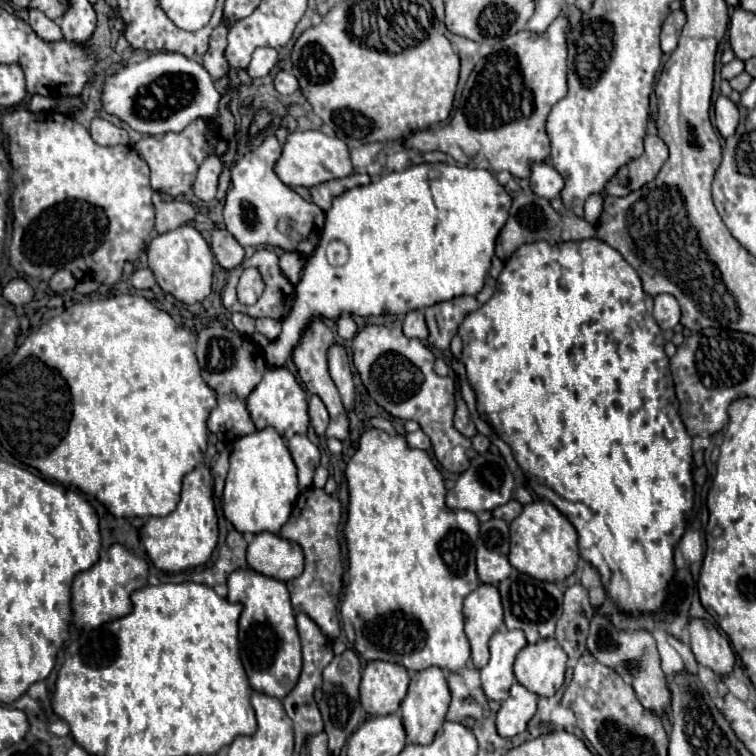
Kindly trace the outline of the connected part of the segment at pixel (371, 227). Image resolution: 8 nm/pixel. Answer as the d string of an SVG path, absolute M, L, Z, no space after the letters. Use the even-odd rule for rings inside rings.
M448 164L410 166L404 172L384 174L376 182L356 186L336 196L330 210L326 212L324 230L316 252L306 260L304 276L296 284L294 306L290 316L282 322L280 340L276 338L264 348L268 366L284 366L284 362L300 342L304 328L310 326L312 318L334 319L344 312L356 316L404 316L424 306L428 308L462 294L480 292L490 270L496 236L504 226L504 220L508 220L510 202L512 198L502 190L492 172ZM330 240L342 240L348 246L350 258L344 266L336 268L329 264L326 248Z

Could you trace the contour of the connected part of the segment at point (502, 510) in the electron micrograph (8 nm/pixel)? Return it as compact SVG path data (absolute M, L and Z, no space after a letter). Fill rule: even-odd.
M510 500L508 504L504 504L504 506L500 506L500 508L496 508L492 514L496 516L496 518L500 518L500 520L506 520L506 522L512 522L518 514L522 512L522 504L518 502L518 500Z

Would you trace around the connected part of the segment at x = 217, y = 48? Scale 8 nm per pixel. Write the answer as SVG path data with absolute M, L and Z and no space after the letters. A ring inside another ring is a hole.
M214 30L209 39L209 48L203 56L203 66L212 80L220 80L228 72L228 62L224 60L224 44L226 44L228 30Z

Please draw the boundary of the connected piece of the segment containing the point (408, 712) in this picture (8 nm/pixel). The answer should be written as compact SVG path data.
M426 668L424 672L416 672L410 680L410 688L406 698L400 704L404 730L410 742L414 744L430 744L434 740L434 734L444 724L444 716L450 704L450 690L444 678L444 672L440 668Z

